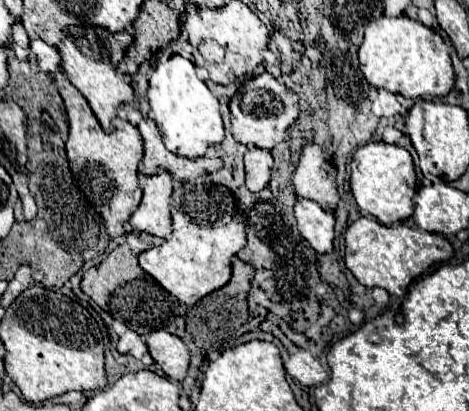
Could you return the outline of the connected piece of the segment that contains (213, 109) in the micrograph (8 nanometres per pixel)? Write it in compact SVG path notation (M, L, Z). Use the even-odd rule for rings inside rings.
M173 55L157 65L149 79L149 105L151 117L161 131L165 147L181 157L199 159L207 153L209 145L221 143L225 137L223 119L219 113L219 101L199 79L195 65L181 57Z

